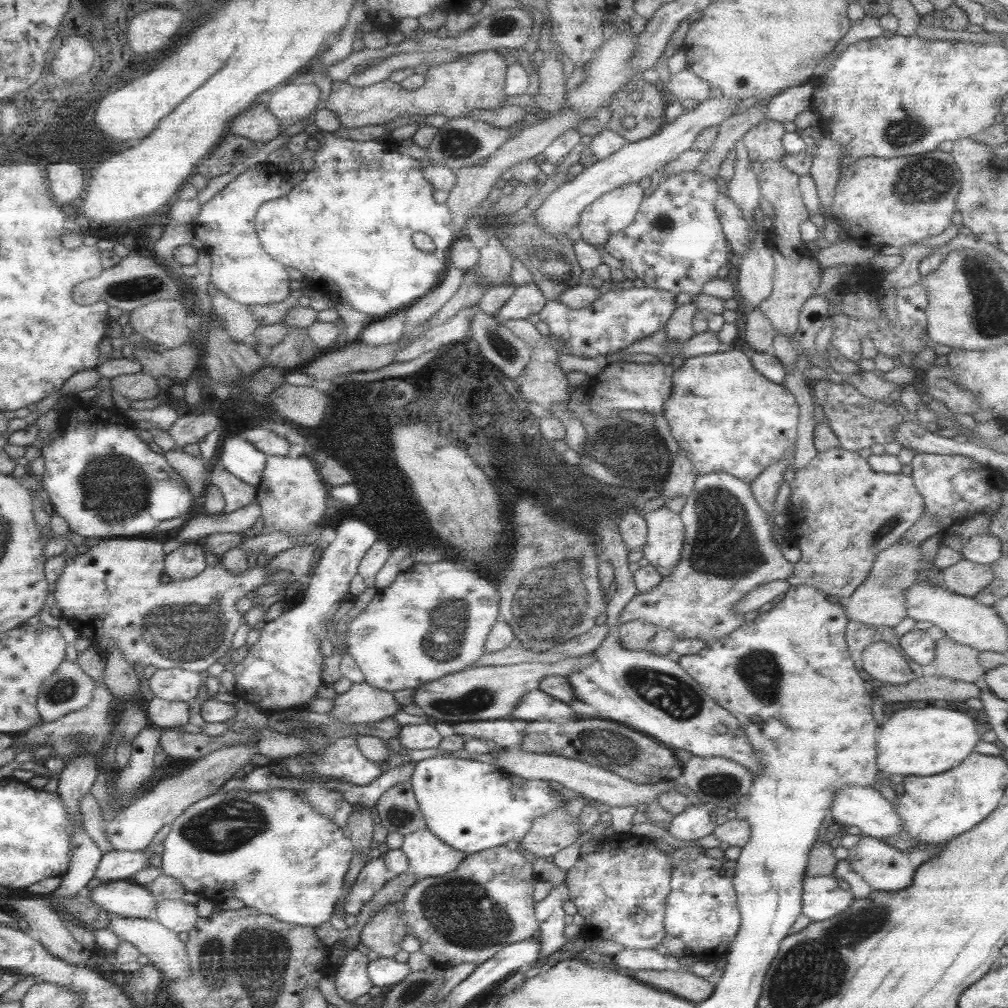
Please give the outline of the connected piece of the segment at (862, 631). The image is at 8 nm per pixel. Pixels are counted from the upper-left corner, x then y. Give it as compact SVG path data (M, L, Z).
M848 620L844 639L847 650L855 669L862 673L860 656L863 649L872 642L888 642L895 648L898 648L898 638L895 637L891 628L865 626L854 620Z

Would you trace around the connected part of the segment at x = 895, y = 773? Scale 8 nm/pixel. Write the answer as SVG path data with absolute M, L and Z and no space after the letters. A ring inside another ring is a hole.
M905 708L888 713L876 733L876 767L886 779L931 776L957 766L979 741L975 721L955 708Z

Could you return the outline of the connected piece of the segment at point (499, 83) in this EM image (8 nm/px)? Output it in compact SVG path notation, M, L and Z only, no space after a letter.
M496 51L460 55L457 60L430 66L417 90L403 90L387 79L363 88L335 81L324 108L337 115L341 128L384 125L398 116L409 117L412 114L441 115L448 119L467 116L473 108L491 110L503 106L502 100L506 99L503 95L505 71L506 62Z

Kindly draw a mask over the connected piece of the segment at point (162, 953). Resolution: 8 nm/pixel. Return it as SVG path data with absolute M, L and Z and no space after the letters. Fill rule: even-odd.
M103 911L103 914L107 914L107 929L111 930L120 940L130 943L140 954L147 957L149 964L159 969L164 982L183 981L189 977L187 953L184 943L179 940L177 934L149 919L122 918L111 915L107 911Z

